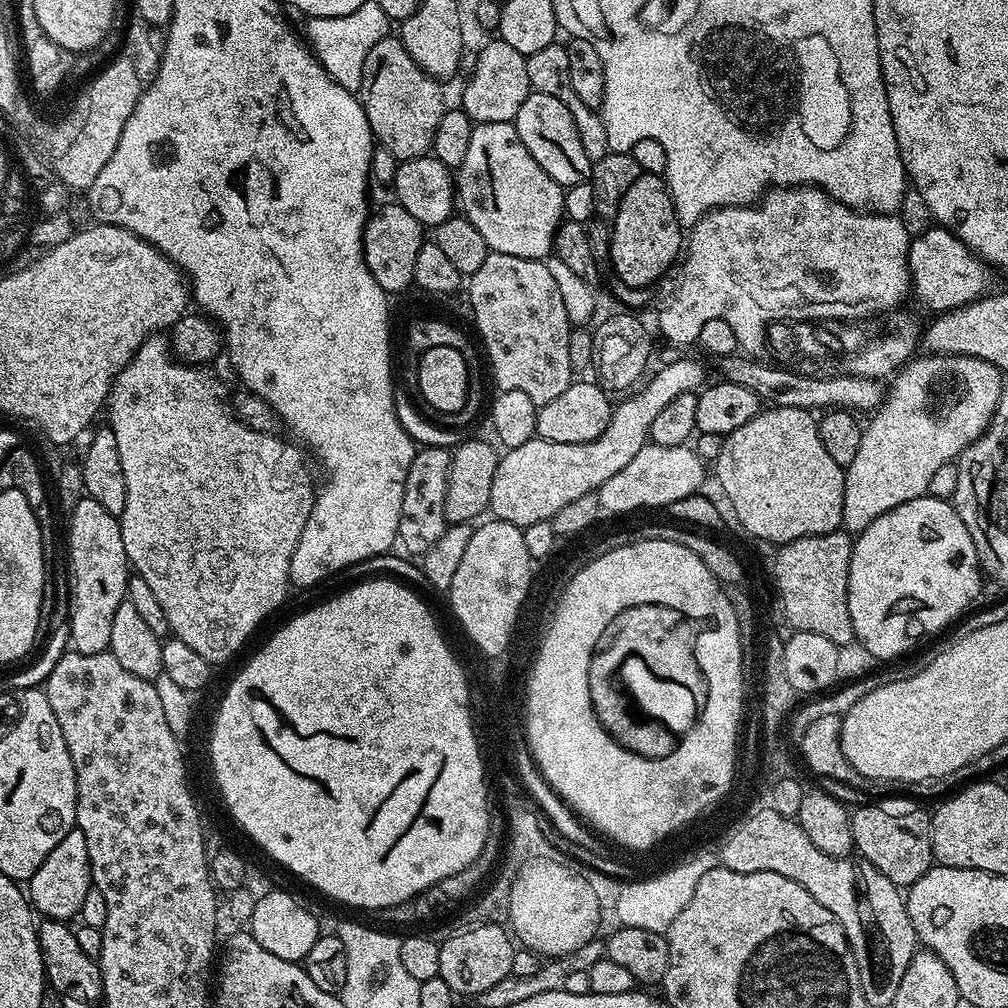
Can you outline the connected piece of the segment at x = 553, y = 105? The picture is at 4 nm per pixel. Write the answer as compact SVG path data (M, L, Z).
M532 92L522 102L514 121L518 130L518 138L522 138L522 146L530 150L530 158L554 178L565 190L576 184L586 184L592 179L594 161L586 158L586 150L578 139L578 126L574 126L574 117L566 110L563 102L558 102L554 94Z

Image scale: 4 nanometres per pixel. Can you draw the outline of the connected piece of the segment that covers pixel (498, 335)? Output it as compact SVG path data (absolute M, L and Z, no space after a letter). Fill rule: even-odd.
M489 251L486 262L482 262L480 269L467 281L466 289L473 307L474 326L480 331L480 336L484 339L484 348L488 351L488 364L492 367L492 376L496 379L497 384L495 387L501 392L522 390L522 394L526 394L530 398L530 402L534 402L538 406L546 402L554 402L554 398L558 398L558 394L562 394L562 390L566 390L574 382L574 373L570 366L570 334L574 326L568 320L566 305L562 302L562 293L558 291L558 285L554 283L547 263L544 260L518 258L514 254Z

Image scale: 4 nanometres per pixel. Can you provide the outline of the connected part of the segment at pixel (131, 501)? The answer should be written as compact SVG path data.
M157 334L148 337L140 344L140 348L134 354L134 358L129 364L116 375L116 381L112 384L112 391L108 394L106 401L106 416L108 412L107 427L111 428L114 434L114 439L118 441L118 458L122 458L122 474L126 478L126 510L118 517L120 529L122 530L122 542L126 546L126 554L128 555L128 563L134 569L135 575L146 578L146 583L149 584L150 590L154 590L154 594L158 597L158 602L162 605L162 610L166 613L166 622L168 623L168 631L173 637L182 642L186 642L186 646L190 646L190 650L194 650L198 654L202 654L202 658L206 658L209 662L217 662L216 660L228 660L244 643L248 640L248 635L283 602L288 596L288 588L290 589L290 566L294 558L294 550L298 546L298 542L304 533L306 522L310 518L310 510L314 499L314 484L308 481L308 472L304 469L304 460L300 457L299 452L294 448L293 443L287 439L279 440L279 435L271 432L259 432L258 430L250 430L250 426L246 426L239 418L234 415L233 409L230 407L230 392L224 389L224 384L216 376L211 376L210 373L204 372L203 367L185 364L176 359L170 351L170 340L167 335Z

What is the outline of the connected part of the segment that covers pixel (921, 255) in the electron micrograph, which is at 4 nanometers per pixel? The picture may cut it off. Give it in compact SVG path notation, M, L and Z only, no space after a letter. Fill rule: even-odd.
M939 226L931 227L908 245L908 269L912 275L914 300L916 296L922 307L929 308L932 314L939 314L981 299L989 291L990 272L984 261L975 256L952 232Z

